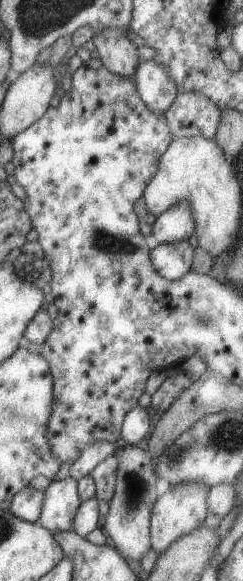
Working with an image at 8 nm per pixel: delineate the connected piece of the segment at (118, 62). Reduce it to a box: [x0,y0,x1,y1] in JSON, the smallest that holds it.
[89,28,140,78]

